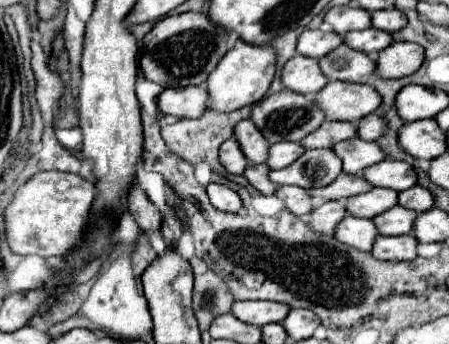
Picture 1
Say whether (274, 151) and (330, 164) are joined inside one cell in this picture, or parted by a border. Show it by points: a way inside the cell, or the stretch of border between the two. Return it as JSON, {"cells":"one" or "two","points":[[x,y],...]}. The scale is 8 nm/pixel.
{"cells":"two","points":[[270,170],[276,170],[290,166],[295,160],[297,160],[297,158],[299,158],[299,156],[302,156],[305,153],[305,149]]}

